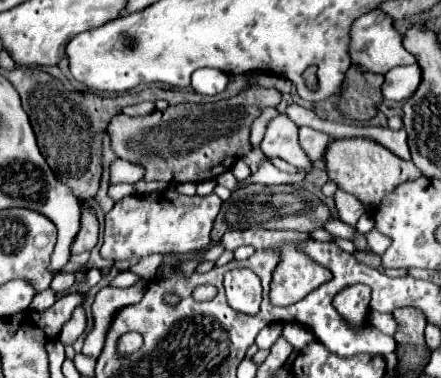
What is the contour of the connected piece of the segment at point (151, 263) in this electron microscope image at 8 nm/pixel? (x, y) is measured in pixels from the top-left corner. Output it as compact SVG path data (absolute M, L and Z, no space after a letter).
M152 254L152 256L146 256L144 260L140 260L138 264L134 264L130 270L140 274L142 278L146 280L152 280L154 278L154 272L158 270L158 266L162 266L166 262L166 256L164 254Z

